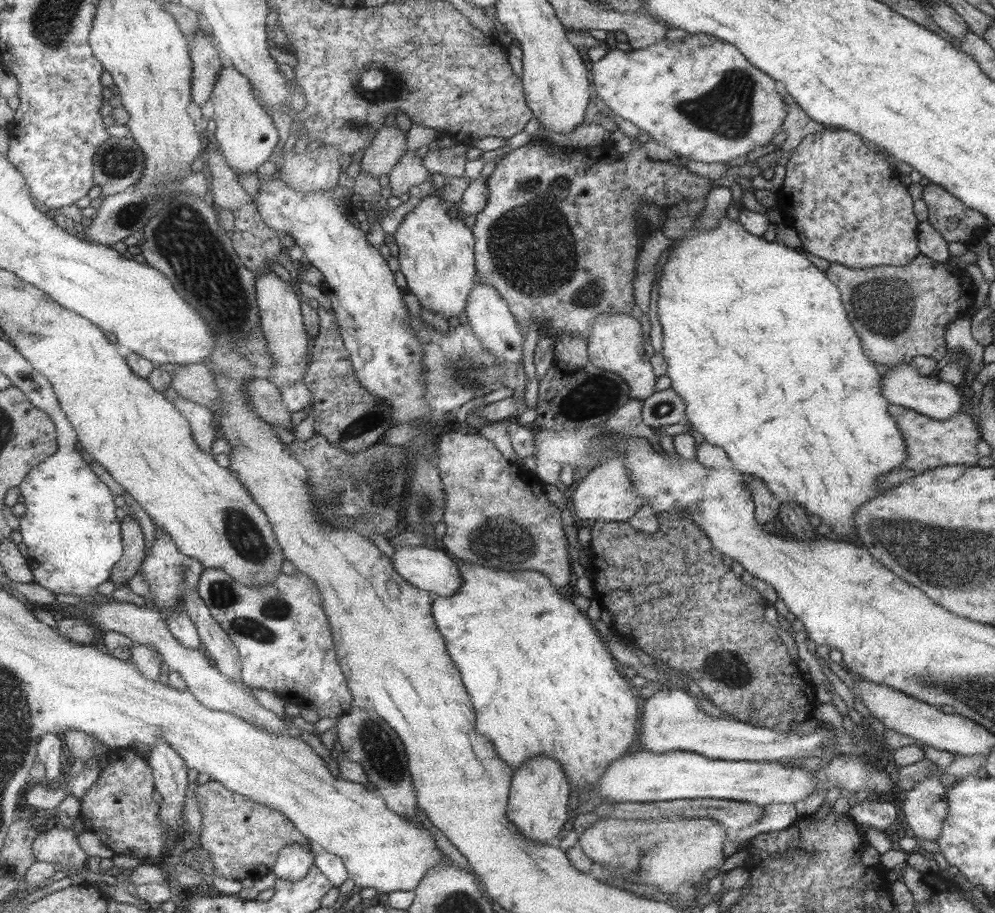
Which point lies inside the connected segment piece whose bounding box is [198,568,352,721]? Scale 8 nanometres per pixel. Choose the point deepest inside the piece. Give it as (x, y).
(284, 638)

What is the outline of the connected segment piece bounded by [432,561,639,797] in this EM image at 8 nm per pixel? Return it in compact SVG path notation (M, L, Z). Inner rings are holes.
M457 561L460 567L461 582L460 590L453 596L447 598L434 596L432 599L432 617L435 619L437 628L444 637L444 644L447 648L448 656L452 662L457 662L457 670L461 670L461 678L465 678L465 690L472 699L472 706L477 706L475 710L475 730L488 738L493 743L496 753L513 771L523 765L525 761L534 756L548 755L549 758L556 759L563 766L563 773L567 775L569 785L572 784L575 792L581 793L587 791L591 797L591 791L597 786L601 775L606 771L611 762L627 754L631 748L635 734L637 734L637 697L635 692L629 690L627 682L623 676L617 672L618 666L615 666L613 658L605 650L601 638L595 634L593 626L589 620L583 616L583 612L575 608L571 601L563 600L557 589L549 582L549 578L541 576L540 572L533 570L502 572L481 568L476 563Z

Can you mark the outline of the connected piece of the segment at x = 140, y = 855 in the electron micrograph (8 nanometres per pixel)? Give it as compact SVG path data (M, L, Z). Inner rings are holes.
M131 748L110 749L107 760L107 767L81 802L79 814L86 824L86 830L95 834L103 845L117 855L135 857L142 860L142 864L159 862L164 857L168 840L176 835L176 830L160 820L160 803L153 800L153 792L157 791L153 767L147 758L137 756Z

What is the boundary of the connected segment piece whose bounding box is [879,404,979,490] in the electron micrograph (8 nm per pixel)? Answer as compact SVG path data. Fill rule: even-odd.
M888 404L888 413L893 419L896 419L897 426L900 427L901 434L904 435L908 458L904 460L901 468L891 470L891 474L885 474L879 478L879 486L883 490L891 490L893 486L899 486L907 478L913 478L929 470L941 466L961 465L975 466L979 456L977 456L977 442L979 442L979 432L975 422L965 416L965 413L956 414L949 420L937 420L928 416L919 414L917 411L908 407Z

